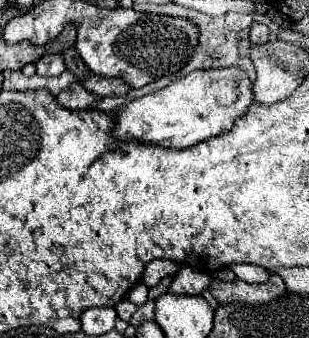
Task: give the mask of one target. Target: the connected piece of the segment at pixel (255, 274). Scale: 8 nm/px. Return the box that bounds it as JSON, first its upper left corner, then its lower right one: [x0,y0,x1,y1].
[230,264,268,284]

